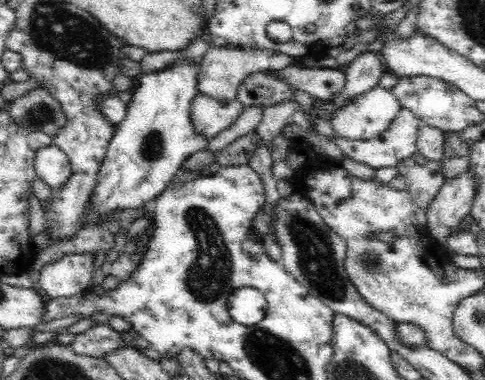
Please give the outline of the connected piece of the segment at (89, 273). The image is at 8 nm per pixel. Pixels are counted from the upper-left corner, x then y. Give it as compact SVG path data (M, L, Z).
M69 254L46 263L38 277L41 289L51 298L81 294L93 277L94 255Z

